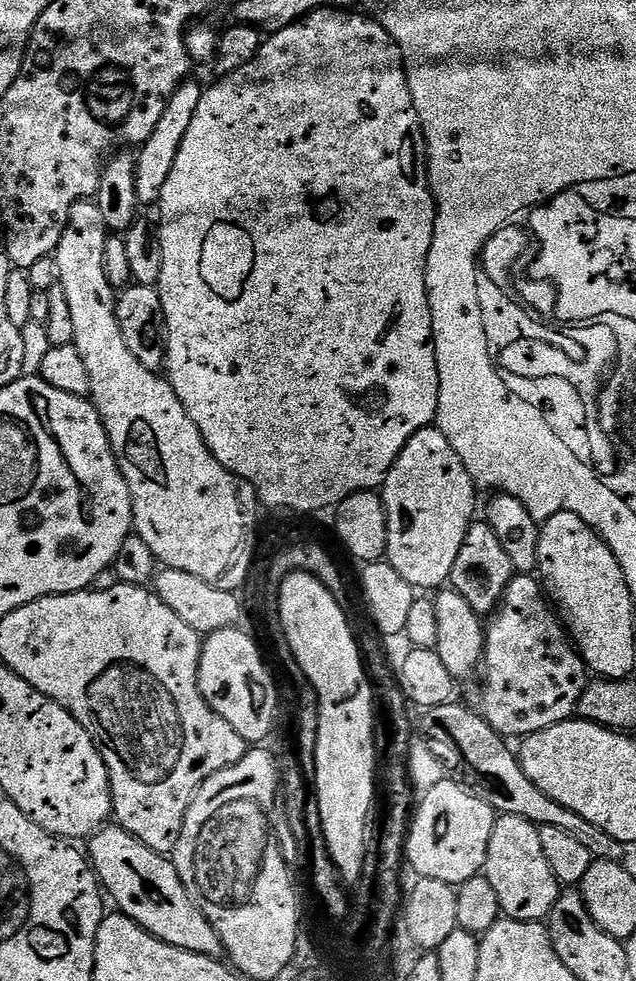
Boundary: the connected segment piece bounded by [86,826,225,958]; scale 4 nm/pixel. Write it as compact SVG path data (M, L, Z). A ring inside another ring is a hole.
M105 826L87 841L86 855L103 891L123 915L140 924L154 938L175 948L213 958L225 955L212 923L190 898L178 870L167 855L150 850L119 826Z

